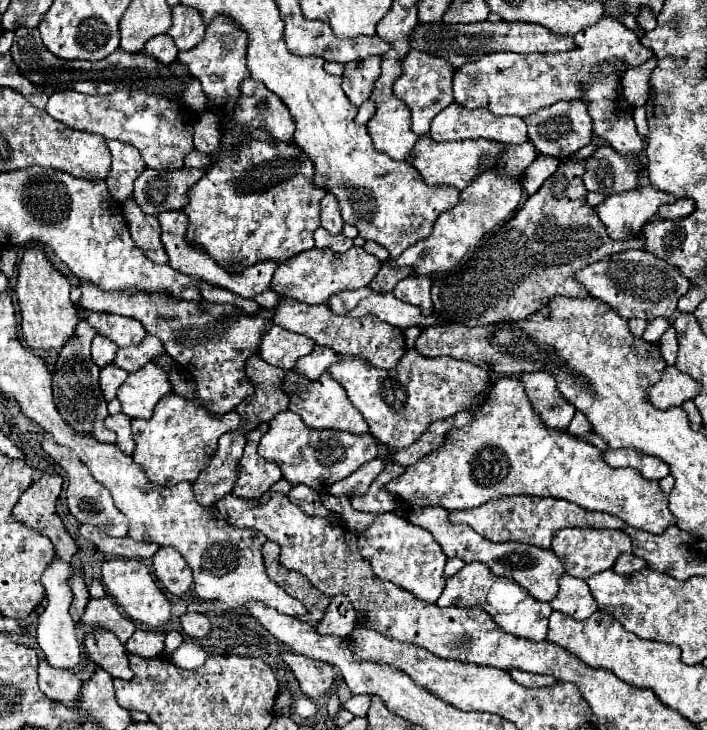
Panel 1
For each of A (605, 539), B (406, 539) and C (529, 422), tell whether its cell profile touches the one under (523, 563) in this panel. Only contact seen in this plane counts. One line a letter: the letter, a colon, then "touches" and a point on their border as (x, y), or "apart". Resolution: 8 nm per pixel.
A: touches (560, 560)
B: touches (430, 533)
C: touches (430, 505)

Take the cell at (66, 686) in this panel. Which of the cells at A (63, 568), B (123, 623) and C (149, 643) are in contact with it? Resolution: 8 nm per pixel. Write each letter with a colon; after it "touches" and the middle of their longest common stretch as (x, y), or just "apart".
A: touches (57, 667)
B: apart
C: apart

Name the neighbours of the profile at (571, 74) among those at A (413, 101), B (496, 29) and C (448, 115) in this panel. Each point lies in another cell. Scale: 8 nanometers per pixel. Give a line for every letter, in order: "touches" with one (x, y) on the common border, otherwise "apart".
A: touches (451, 86)
B: touches (521, 53)
C: touches (488, 111)

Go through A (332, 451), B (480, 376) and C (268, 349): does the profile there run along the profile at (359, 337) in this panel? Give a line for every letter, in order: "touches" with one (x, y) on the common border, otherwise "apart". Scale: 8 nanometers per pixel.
A: apart
B: touches (374, 365)
C: touches (296, 332)

